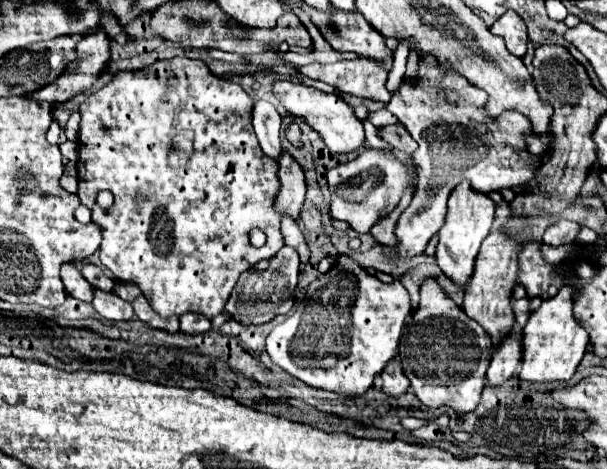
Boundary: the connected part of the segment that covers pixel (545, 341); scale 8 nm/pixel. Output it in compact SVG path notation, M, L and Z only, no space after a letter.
M562 288L554 298L542 302L542 306L530 314L528 324L522 330L522 370L520 380L526 382L568 382L576 372L586 346L588 332L572 316L572 288Z

